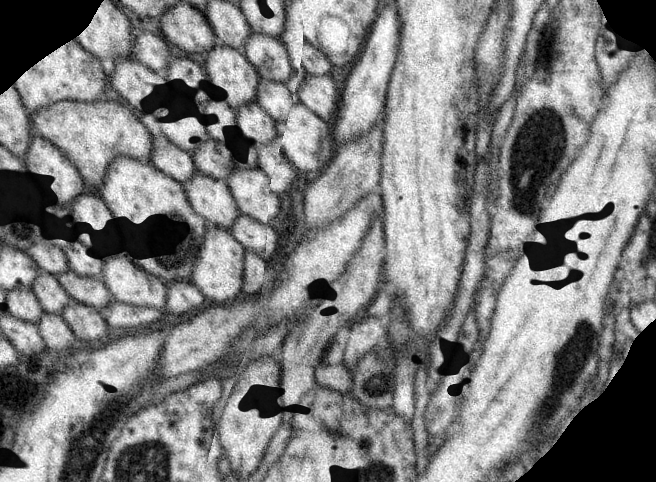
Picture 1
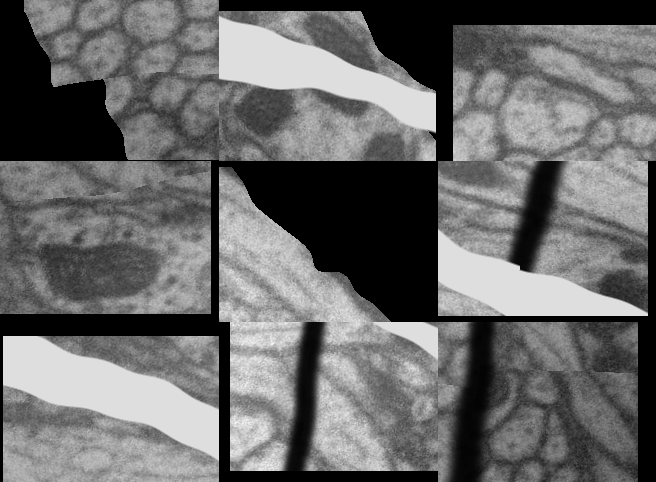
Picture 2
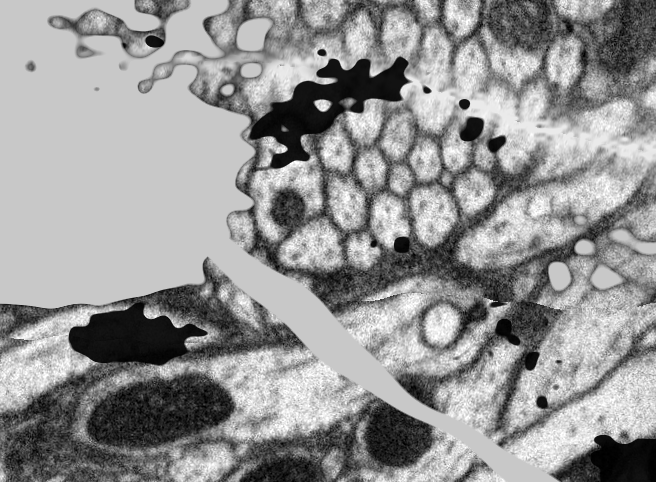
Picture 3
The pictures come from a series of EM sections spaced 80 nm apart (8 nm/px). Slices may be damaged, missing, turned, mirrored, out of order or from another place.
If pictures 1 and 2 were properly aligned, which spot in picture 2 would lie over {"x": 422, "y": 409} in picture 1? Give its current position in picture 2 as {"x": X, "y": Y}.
{"x": 237, "y": 294}

